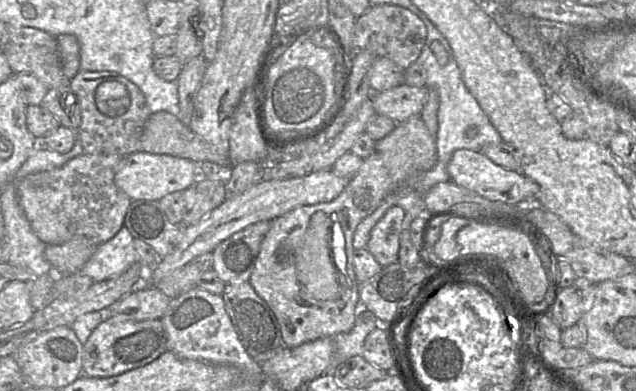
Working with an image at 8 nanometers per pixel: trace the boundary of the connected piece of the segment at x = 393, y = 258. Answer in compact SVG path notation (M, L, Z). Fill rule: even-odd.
M392 206L370 233L366 249L382 267L398 261L400 234L405 215L403 208Z

